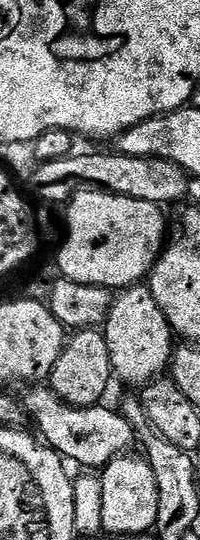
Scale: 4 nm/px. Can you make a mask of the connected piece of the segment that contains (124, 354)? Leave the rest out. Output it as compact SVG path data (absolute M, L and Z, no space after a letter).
M150 286L124 287L112 298L105 334L111 369L118 378L120 375L127 383L146 385L168 370L173 354L173 332L165 313L161 313L161 305L153 301Z

